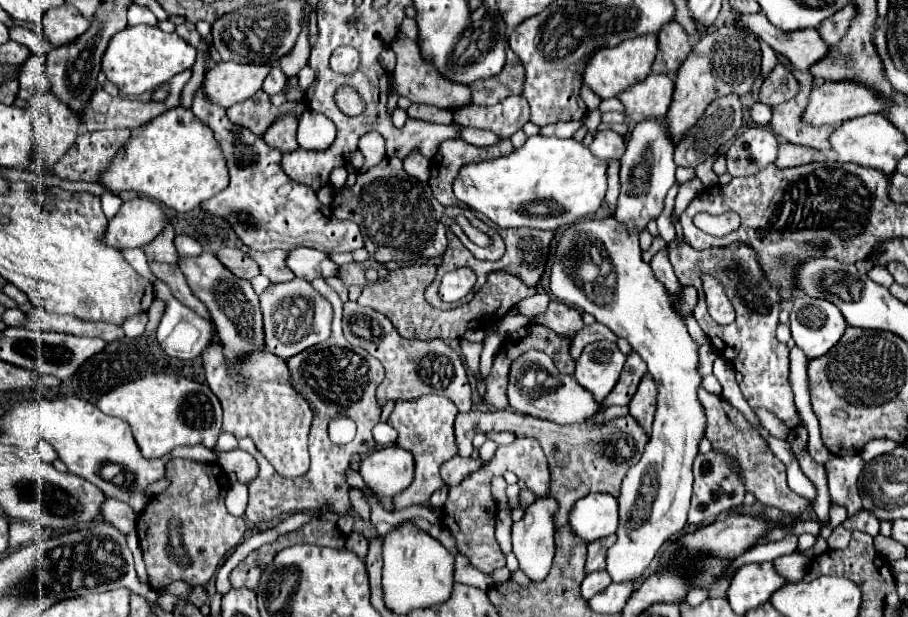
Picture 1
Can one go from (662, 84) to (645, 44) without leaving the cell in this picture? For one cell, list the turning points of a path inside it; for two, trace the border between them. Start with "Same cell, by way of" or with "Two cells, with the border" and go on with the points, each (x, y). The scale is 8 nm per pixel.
Two cells, with the border (617, 97), (628, 87), (644, 81), (651, 72)

